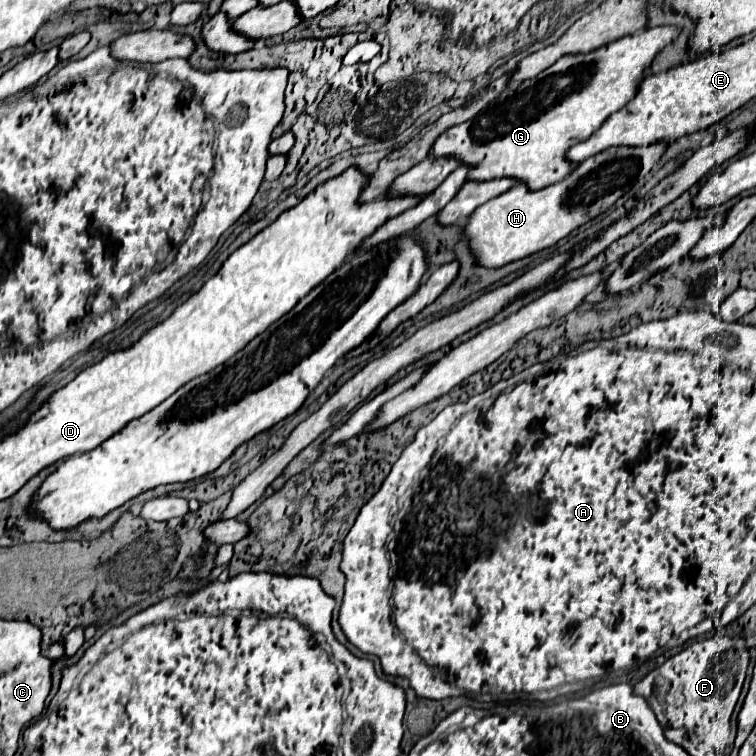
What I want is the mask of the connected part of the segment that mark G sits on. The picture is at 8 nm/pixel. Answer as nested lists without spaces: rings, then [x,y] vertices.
[[[654,26],[588,54],[568,54],[560,58],[536,78],[510,84],[472,120],[448,128],[448,132],[436,140],[432,156],[454,156],[464,164],[472,164],[474,170],[468,180],[508,176],[524,180],[530,190],[536,190],[568,178],[576,164],[568,164],[564,152],[568,152],[572,144],[592,136],[608,116],[636,96],[646,70],[654,58],[676,40],[678,32],[678,26]]]

